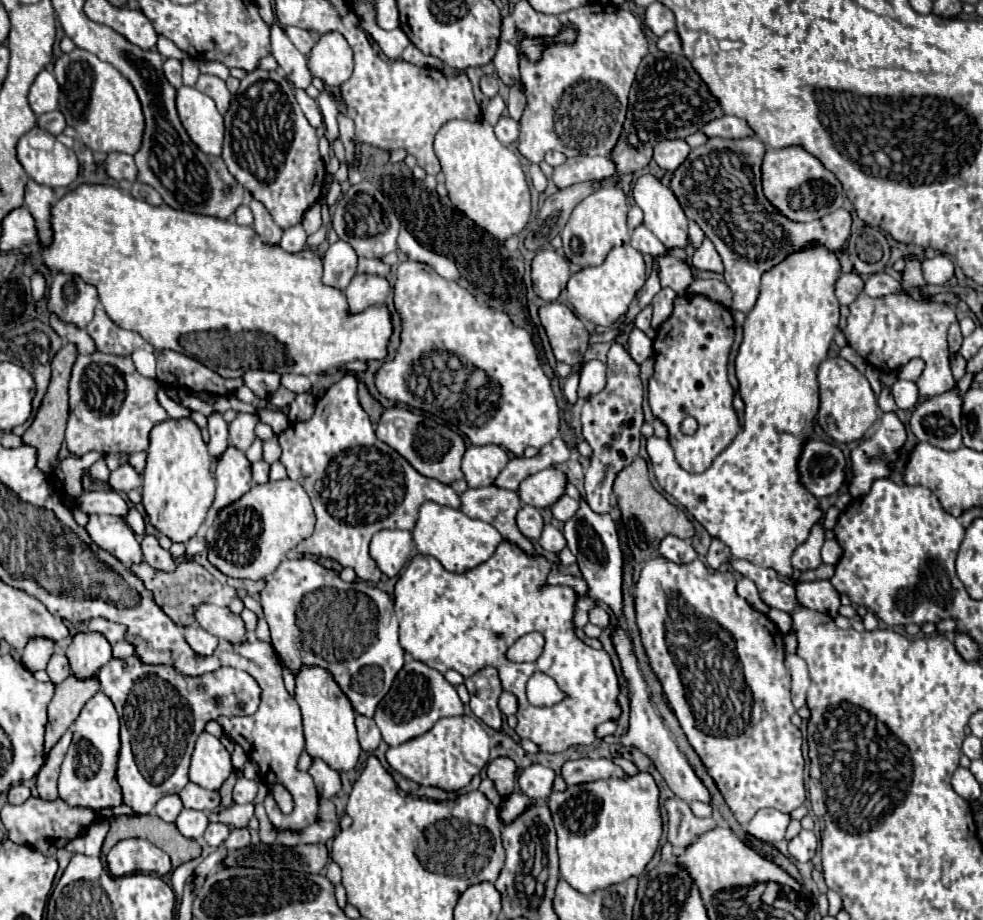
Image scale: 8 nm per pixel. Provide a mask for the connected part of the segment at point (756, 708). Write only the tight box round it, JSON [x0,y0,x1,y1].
[634,556,806,826]

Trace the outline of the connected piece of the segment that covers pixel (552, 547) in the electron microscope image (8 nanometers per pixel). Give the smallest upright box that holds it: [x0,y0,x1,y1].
[538,524,566,554]

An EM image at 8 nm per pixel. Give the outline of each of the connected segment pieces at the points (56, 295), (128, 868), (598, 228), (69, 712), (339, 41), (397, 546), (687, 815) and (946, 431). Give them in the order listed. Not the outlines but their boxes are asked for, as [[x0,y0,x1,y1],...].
[[48,272,98,328],[106,838,172,876],[562,184,630,266],[46,674,100,752],[308,32,352,88],[370,530,412,578],[666,798,716,850],[910,386,962,450]]

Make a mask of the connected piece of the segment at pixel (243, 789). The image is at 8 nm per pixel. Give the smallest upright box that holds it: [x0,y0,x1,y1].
[234,778,258,804]

